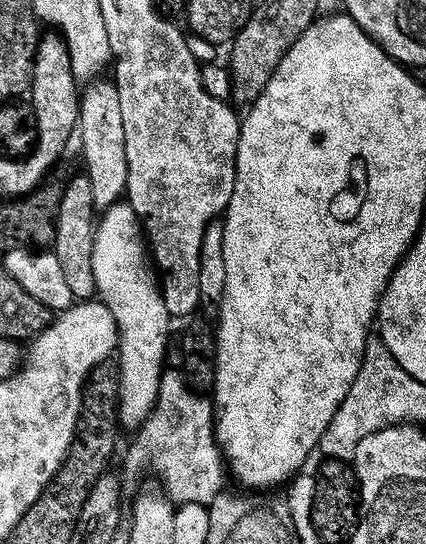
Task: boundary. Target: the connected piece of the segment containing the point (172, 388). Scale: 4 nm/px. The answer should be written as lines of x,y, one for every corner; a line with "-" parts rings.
168,366
161,371
156,401
136,434
132,452
137,462
149,464
160,475
164,483
162,491
173,505
198,503
207,506
225,487
226,461
216,443
214,405
211,399
190,387
179,367

